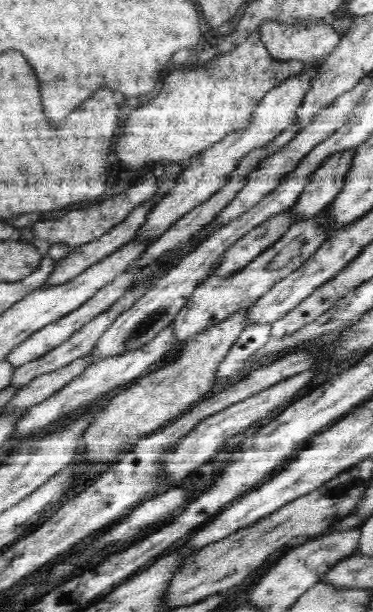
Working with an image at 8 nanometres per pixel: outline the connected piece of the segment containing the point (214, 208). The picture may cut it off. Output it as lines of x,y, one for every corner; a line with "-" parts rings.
295,121
290,124
278,137
272,139
268,143
262,145
262,147
256,147
256,149
252,149
252,151
248,152
248,155
244,155
242,159
239,161
238,167
230,175
228,175
228,179
224,181
224,184
218,191
214,192
210,195
210,199
206,199
204,203
200,203
200,205
194,206
194,209
190,209
188,213
185,213
172,227
163,233
154,243
150,244
146,251
138,258
135,259
126,269
125,271
131,271
136,267
146,267
151,263
156,262
156,259
162,257
162,255
166,255
166,253
170,253
170,251
174,251
174,249
179,249
180,245
184,243
184,241
188,241
192,235
201,231
203,226
209,224
217,215
224,209
233,199
236,197
237,193
246,185
248,181
248,174
254,169
260,166
260,163
264,159
267,159
273,153
280,151
282,147
284,147
289,141
292,141
292,138
300,131
299,127
297,127
297,123

